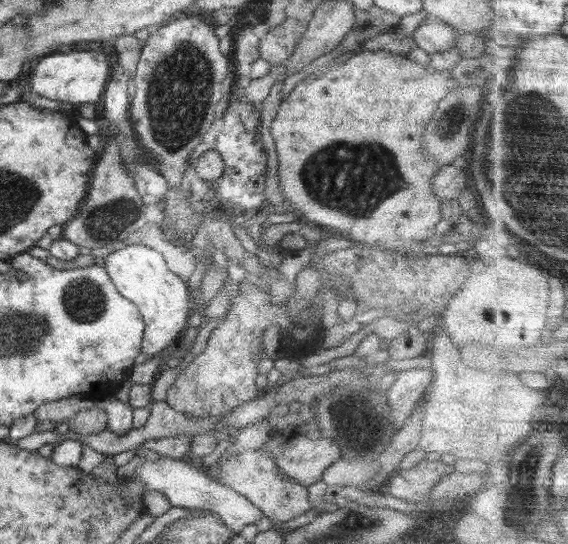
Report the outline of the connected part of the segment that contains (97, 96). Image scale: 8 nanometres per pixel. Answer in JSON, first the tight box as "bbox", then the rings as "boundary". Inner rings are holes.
{"bbox":[28,46,111,117],"boundary":[[[84,46],[73,49],[69,53],[46,56],[34,66],[34,69],[31,69],[32,78],[30,78],[28,92],[47,99],[70,103],[70,107],[74,108],[74,111],[63,113],[77,117],[77,109],[80,108],[81,104],[85,102],[96,103],[101,100],[111,74],[110,60],[111,54],[105,50],[96,52]]]}

